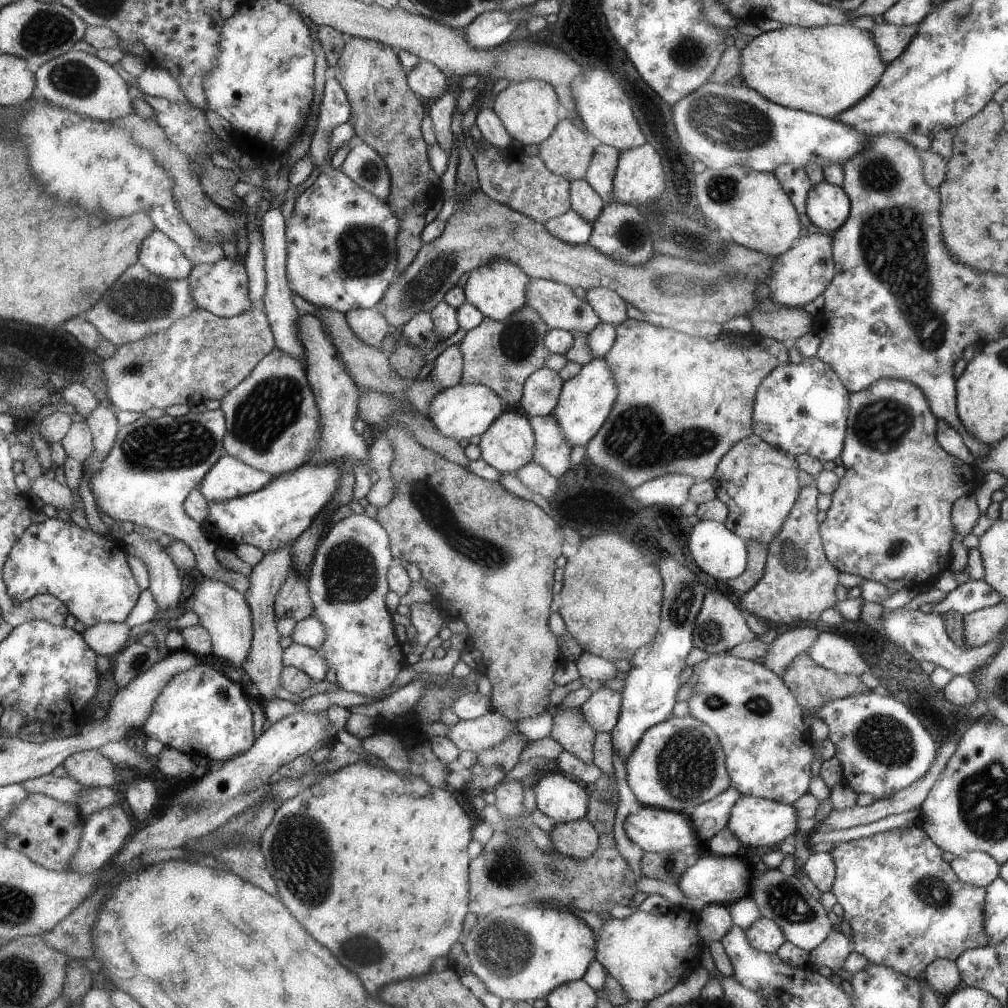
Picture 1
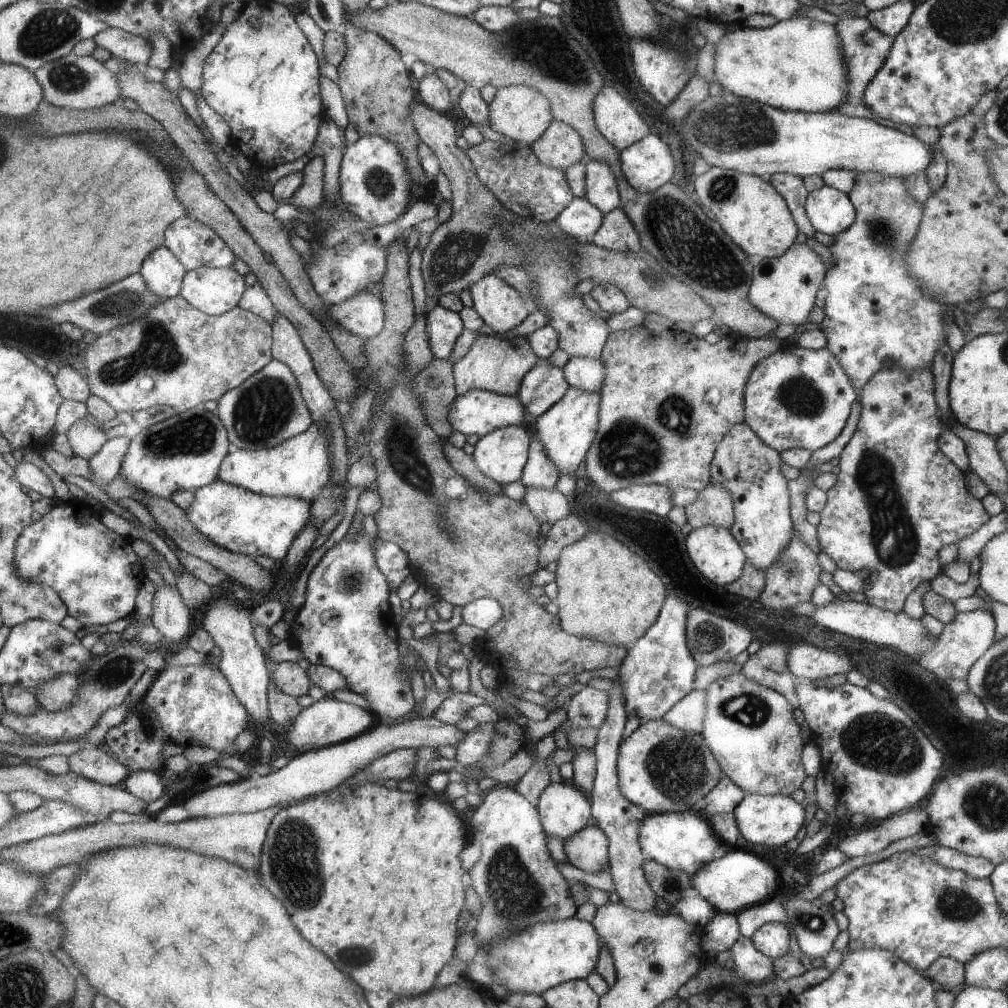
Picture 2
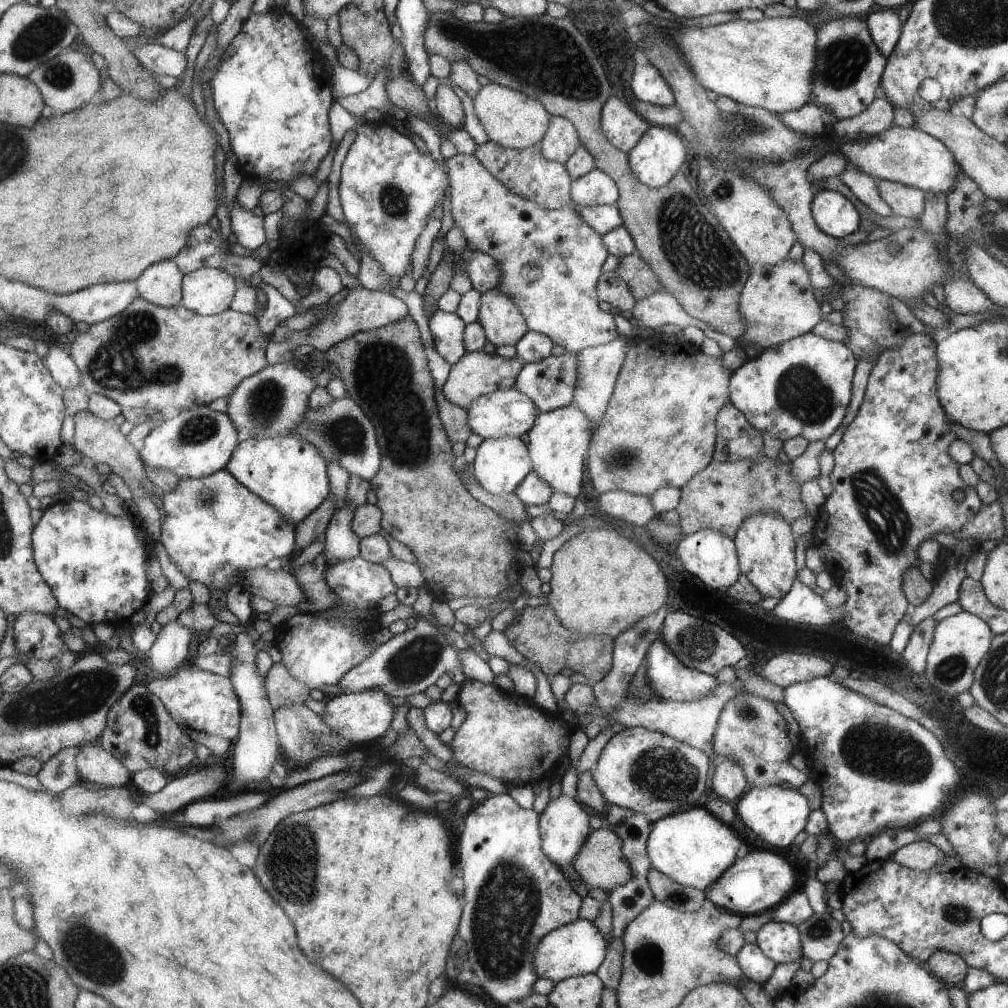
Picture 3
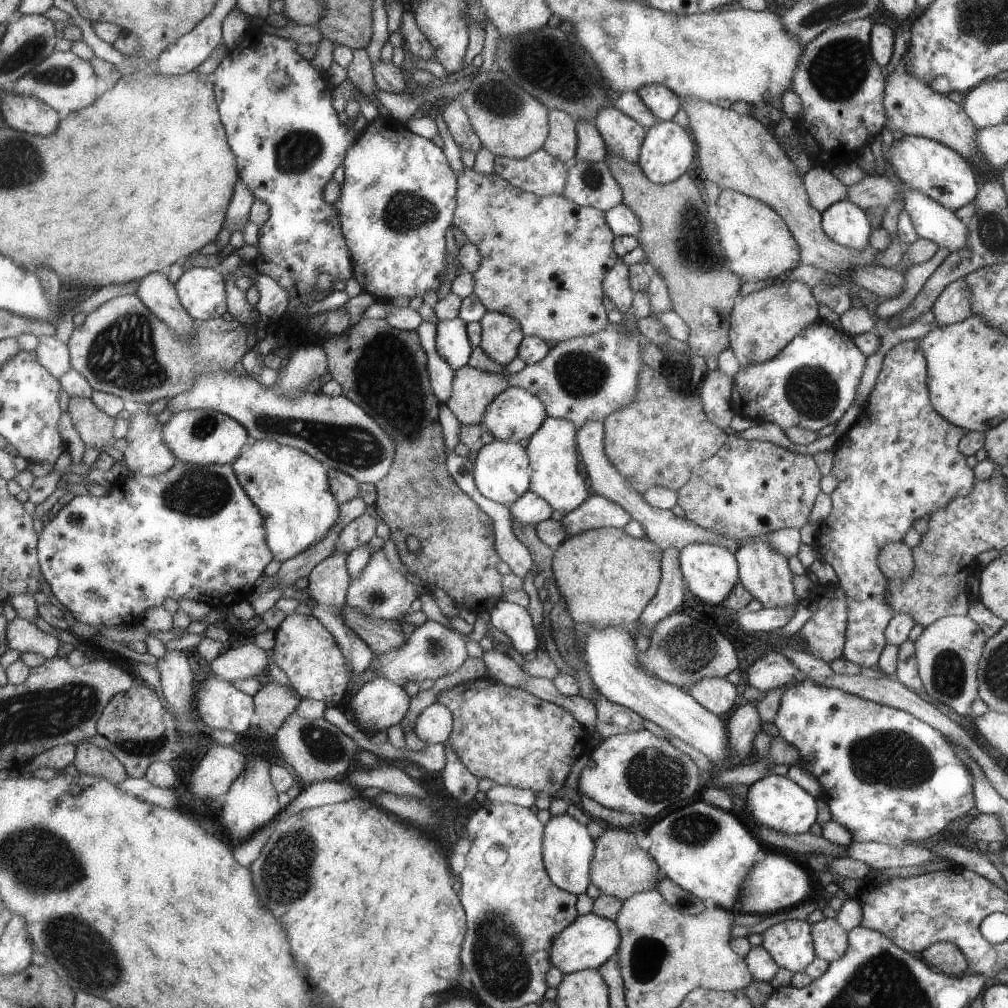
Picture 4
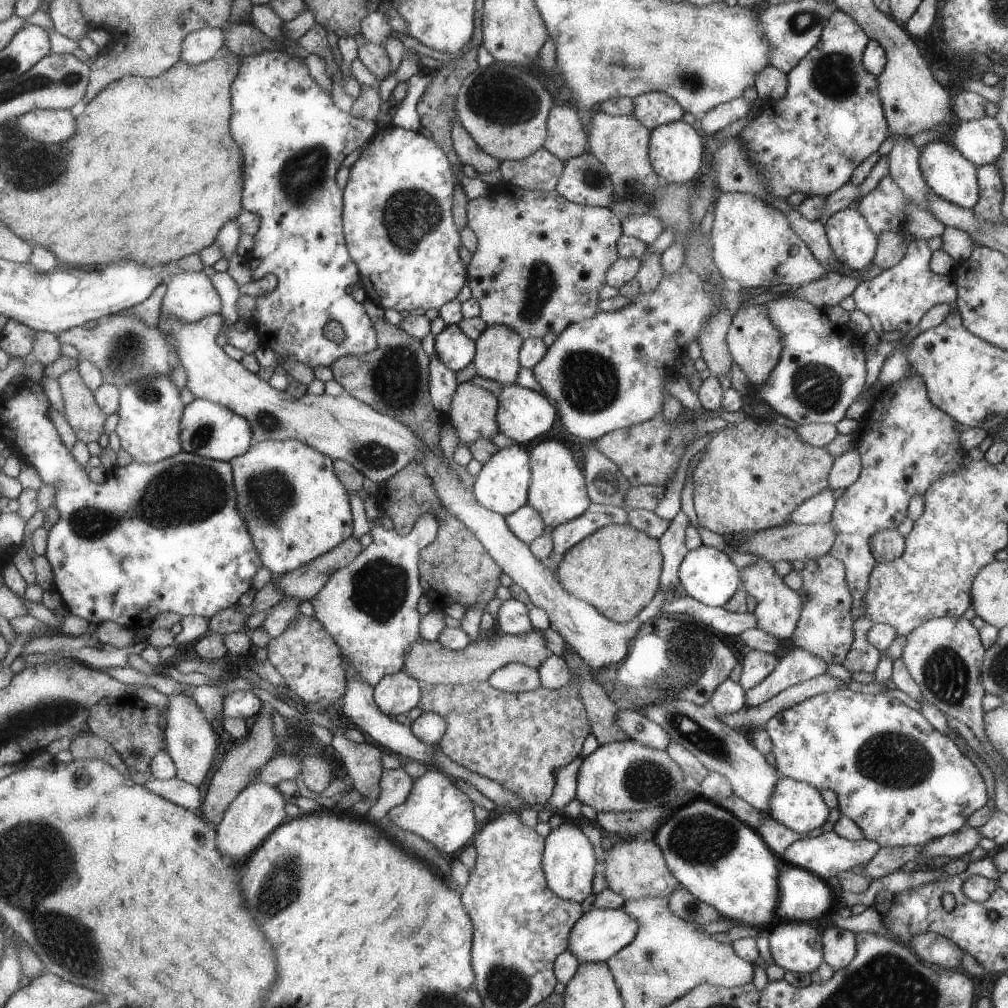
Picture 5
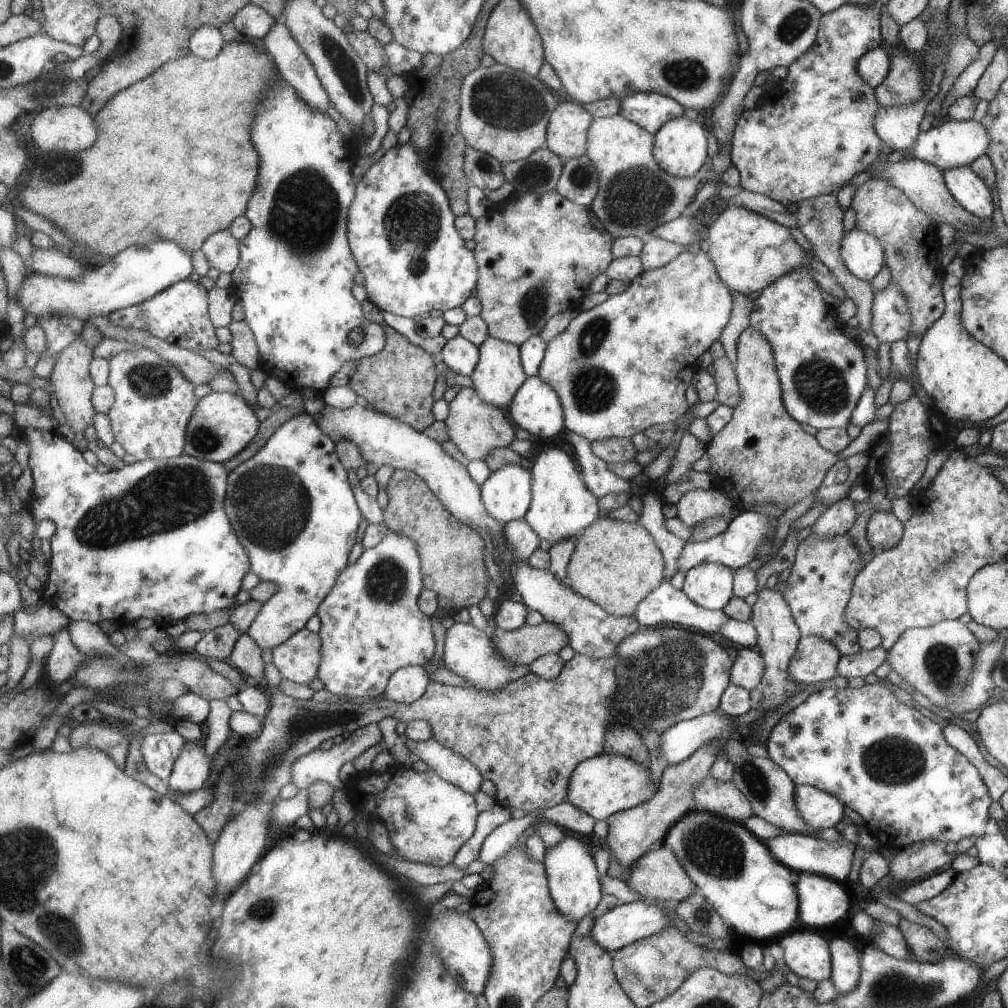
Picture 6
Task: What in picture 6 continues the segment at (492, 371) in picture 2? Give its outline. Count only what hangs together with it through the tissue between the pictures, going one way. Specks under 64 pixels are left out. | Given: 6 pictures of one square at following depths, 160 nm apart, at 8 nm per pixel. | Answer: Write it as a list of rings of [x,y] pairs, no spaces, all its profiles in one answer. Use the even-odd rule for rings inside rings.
[[[463,387],[461,392],[450,402],[450,415],[445,421],[448,436],[460,452],[469,461],[486,460],[486,456],[497,447],[509,447],[515,438],[514,424],[505,417],[503,409],[489,404],[482,396],[471,388]]]

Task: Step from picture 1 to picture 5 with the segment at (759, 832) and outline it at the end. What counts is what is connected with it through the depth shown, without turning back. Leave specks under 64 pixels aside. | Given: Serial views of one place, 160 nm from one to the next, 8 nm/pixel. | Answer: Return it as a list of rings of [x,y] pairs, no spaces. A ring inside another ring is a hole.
[[[781,777],[768,800],[768,816],[796,833],[809,832],[826,821],[829,809],[810,784]]]

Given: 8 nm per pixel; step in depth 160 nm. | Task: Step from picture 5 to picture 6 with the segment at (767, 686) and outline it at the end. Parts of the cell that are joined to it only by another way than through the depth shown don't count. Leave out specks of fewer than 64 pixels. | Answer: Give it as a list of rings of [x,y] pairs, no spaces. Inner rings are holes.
[[[802,636],[788,662],[789,678],[794,683],[810,685],[829,680],[838,674],[836,664],[839,658],[837,649],[823,637]]]

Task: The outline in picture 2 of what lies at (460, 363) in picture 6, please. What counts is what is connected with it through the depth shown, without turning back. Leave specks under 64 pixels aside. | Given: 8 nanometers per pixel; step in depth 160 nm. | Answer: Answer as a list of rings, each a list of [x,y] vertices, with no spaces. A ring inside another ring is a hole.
[[[439,304],[433,305],[428,318],[429,342],[434,359],[449,359],[454,344],[466,329],[461,315]]]

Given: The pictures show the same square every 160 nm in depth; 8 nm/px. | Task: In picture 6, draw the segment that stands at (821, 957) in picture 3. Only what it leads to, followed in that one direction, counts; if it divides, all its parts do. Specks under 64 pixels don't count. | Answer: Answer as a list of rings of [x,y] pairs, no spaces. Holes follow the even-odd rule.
[[[838,937],[828,941],[831,956],[829,979],[839,995],[852,991],[856,987],[860,973],[858,946]]]

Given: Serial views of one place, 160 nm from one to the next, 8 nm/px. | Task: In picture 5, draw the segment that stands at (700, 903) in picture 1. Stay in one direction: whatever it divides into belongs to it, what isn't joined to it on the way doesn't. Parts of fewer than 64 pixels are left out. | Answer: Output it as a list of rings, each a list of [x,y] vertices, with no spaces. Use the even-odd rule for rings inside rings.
[[[783,862],[778,876],[779,905],[777,918],[806,922],[813,920],[829,904],[829,890],[812,872]]]

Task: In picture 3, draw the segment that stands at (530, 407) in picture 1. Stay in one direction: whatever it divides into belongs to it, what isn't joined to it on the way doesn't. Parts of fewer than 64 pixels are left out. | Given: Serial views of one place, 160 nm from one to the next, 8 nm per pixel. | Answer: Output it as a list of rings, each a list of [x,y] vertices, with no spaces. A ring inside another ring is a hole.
[[[565,352],[563,356],[546,356],[536,363],[526,363],[514,387],[532,398],[539,412],[552,411],[572,402],[577,365],[576,353]]]

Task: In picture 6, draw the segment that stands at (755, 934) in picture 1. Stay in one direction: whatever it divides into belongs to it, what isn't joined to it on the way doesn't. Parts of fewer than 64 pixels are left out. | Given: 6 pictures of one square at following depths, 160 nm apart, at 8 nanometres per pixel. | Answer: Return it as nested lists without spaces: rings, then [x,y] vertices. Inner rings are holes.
[[[798,929],[781,935],[777,942],[782,948],[786,967],[798,978],[819,982],[831,976],[828,941],[815,930]]]

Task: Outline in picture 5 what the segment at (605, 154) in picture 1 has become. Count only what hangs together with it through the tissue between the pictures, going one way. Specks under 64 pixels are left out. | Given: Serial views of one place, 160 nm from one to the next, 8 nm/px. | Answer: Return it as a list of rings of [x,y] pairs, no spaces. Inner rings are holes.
[[[583,152],[565,161],[564,174],[555,190],[565,200],[578,205],[608,208],[614,188],[609,172],[593,153]]]

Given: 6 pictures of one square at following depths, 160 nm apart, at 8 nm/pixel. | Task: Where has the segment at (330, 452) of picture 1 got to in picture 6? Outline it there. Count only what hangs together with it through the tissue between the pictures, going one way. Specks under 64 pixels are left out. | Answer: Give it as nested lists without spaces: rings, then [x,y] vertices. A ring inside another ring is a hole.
[[[307,413],[288,420],[255,456],[228,474],[225,508],[237,536],[249,551],[251,571],[261,580],[279,585],[279,592],[263,605],[248,630],[261,648],[273,650],[304,629],[311,617],[317,615],[339,573],[349,564],[349,554],[357,542],[357,530],[364,513],[349,484],[349,474],[338,455],[336,442]]]

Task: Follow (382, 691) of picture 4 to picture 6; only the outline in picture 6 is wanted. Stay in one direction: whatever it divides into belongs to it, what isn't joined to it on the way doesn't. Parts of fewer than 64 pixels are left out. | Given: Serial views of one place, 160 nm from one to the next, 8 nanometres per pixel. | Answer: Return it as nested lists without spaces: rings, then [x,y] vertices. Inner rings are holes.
[[[401,667],[389,679],[384,697],[398,703],[416,703],[430,686],[430,674],[425,667]]]

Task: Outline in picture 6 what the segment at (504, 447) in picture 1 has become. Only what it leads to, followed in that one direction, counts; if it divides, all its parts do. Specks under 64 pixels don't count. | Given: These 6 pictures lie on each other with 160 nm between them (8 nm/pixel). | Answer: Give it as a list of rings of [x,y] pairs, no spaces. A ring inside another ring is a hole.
[[[506,464],[495,471],[481,486],[488,511],[503,524],[522,519],[533,500],[533,475],[527,468]]]

